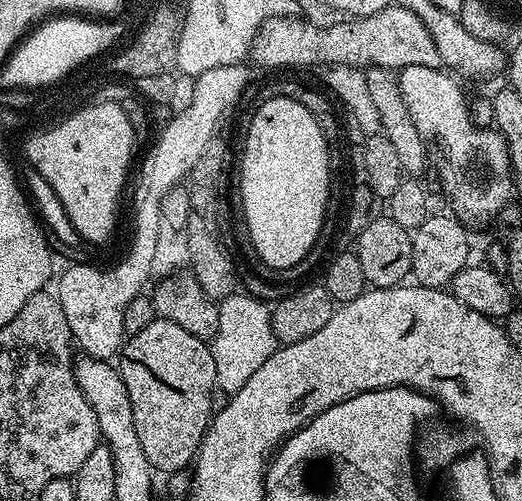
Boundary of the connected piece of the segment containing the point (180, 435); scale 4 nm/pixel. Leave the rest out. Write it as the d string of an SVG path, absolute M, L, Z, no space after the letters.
M156 319L149 323L149 327L137 331L137 335L124 340L117 368L125 383L125 391L129 391L129 403L133 407L133 423L137 427L137 439L141 439L141 451L145 451L145 459L149 459L152 470L159 472L160 469L164 475L186 470L194 462L213 416L210 393L216 383L210 344L202 337L189 335L189 331L185 331L185 327L177 327L177 323Z

